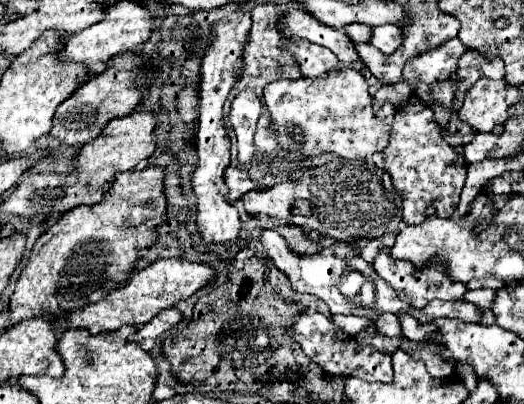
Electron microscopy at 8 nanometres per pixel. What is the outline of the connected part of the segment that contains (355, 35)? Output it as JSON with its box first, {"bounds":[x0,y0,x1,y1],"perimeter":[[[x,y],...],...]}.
{"bounds":[343,23,369,43],"perimeter":[[[351,23],[351,25],[345,25],[343,31],[349,35],[349,39],[351,39],[353,43],[359,43],[359,41],[369,43],[369,27],[367,27],[367,25]]]}

